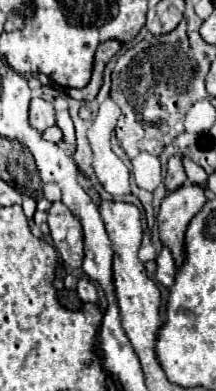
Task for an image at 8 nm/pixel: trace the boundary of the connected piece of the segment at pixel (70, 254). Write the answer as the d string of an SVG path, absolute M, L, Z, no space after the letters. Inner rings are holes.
M54 202L48 210L48 224L62 260L72 268L80 268L84 258L84 234L78 218L62 202Z

